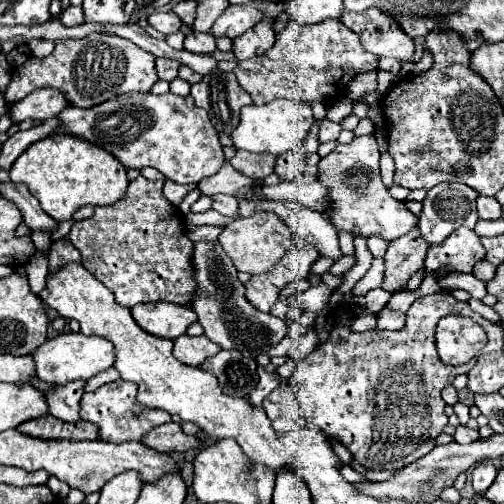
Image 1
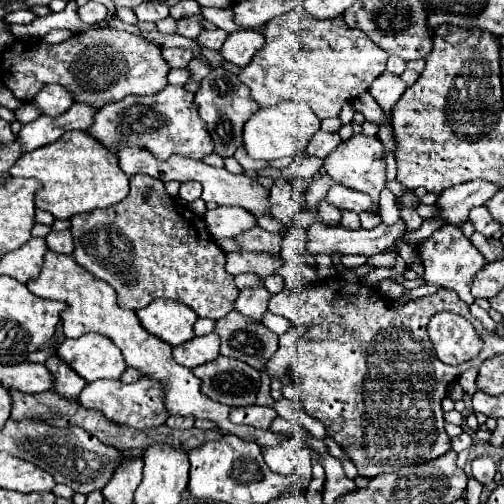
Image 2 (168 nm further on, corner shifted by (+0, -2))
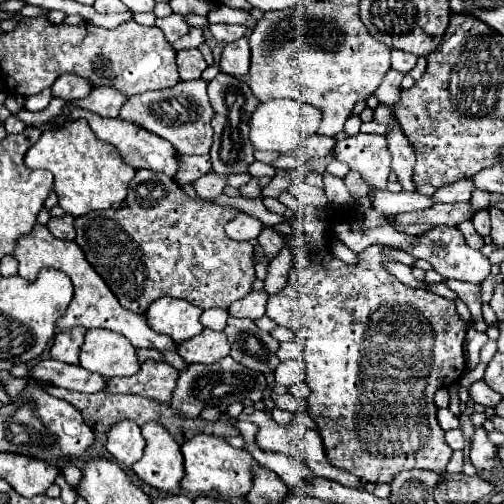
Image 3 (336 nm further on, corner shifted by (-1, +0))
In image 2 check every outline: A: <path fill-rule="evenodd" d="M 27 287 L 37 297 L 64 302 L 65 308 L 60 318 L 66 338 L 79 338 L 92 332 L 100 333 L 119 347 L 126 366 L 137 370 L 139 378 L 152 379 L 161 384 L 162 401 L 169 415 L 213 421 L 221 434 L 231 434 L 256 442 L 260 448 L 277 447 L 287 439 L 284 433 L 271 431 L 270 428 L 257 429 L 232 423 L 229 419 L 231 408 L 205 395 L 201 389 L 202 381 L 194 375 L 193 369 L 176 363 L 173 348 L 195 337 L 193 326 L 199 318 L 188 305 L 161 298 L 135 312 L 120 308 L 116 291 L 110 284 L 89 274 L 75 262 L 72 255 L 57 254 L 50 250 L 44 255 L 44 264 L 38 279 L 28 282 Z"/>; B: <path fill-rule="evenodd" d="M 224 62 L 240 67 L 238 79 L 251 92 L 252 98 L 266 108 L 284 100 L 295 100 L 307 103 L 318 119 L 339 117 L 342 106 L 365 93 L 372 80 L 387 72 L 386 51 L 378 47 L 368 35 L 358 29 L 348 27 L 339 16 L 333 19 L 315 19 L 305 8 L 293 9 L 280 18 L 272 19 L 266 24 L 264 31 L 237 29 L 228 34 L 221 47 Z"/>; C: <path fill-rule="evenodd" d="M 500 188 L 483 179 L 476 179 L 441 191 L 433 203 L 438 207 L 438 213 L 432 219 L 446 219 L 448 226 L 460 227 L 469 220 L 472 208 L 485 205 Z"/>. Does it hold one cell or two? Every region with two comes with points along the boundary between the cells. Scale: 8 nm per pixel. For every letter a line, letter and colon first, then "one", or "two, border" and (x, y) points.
A: two, border (135, 311), (139, 322), (149, 332), (164, 340), (172, 348)
B: two, border (263, 32), (263, 45), (241, 68)
C: one

